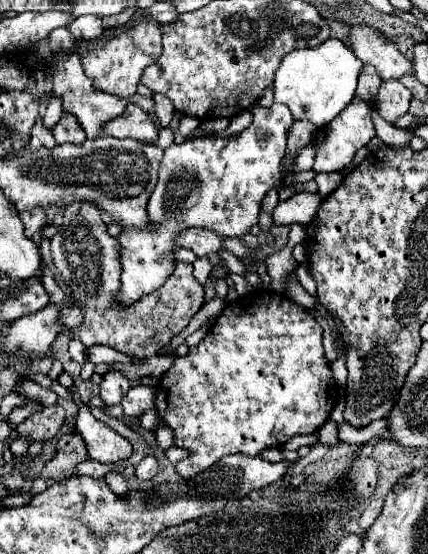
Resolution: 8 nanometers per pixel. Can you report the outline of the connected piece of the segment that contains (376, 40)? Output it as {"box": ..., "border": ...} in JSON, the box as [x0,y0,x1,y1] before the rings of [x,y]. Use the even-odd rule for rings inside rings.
{"box":[349,25,411,81],"border":[[[349,25],[349,43],[353,53],[363,63],[373,65],[385,81],[411,73],[411,63],[399,53],[397,45],[369,25]]]}

